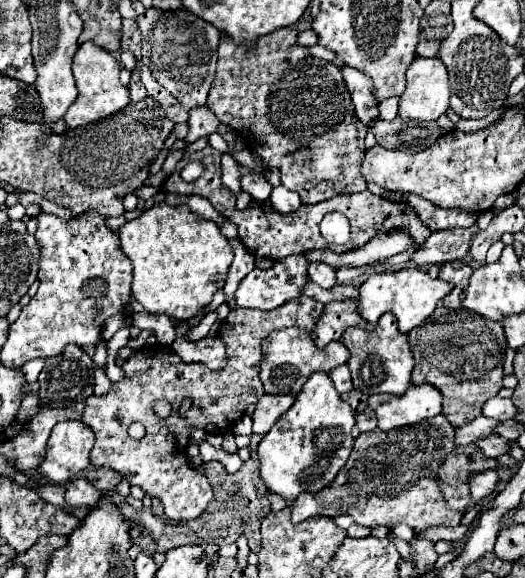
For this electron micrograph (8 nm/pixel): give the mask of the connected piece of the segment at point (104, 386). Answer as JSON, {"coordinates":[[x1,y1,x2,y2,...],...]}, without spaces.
{"coordinates":[[93,363,93,367,95,368,95,386,93,392,97,396,106,395,112,386,112,382,95,363]]}

